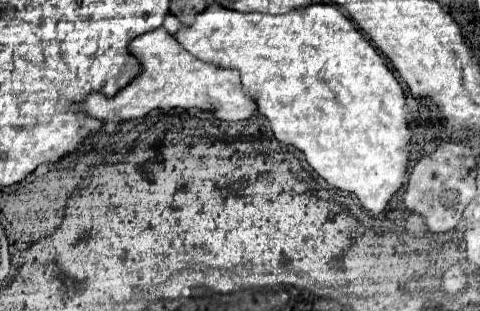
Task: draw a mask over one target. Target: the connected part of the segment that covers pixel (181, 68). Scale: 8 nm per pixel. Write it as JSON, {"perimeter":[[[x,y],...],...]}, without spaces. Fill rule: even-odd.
{"perimeter":[[[157,28],[143,36],[137,36],[131,42],[131,52],[143,66],[141,76],[137,76],[129,86],[125,86],[113,98],[107,98],[103,94],[91,94],[87,96],[85,104],[81,104],[87,114],[103,120],[109,132],[113,132],[121,122],[143,118],[153,108],[163,108],[163,110],[197,108],[197,110],[213,112],[217,120],[229,120],[229,122],[249,120],[257,112],[257,102],[243,92],[237,70],[221,68],[195,58],[193,54],[185,52],[185,48],[181,48],[165,28]]]}

